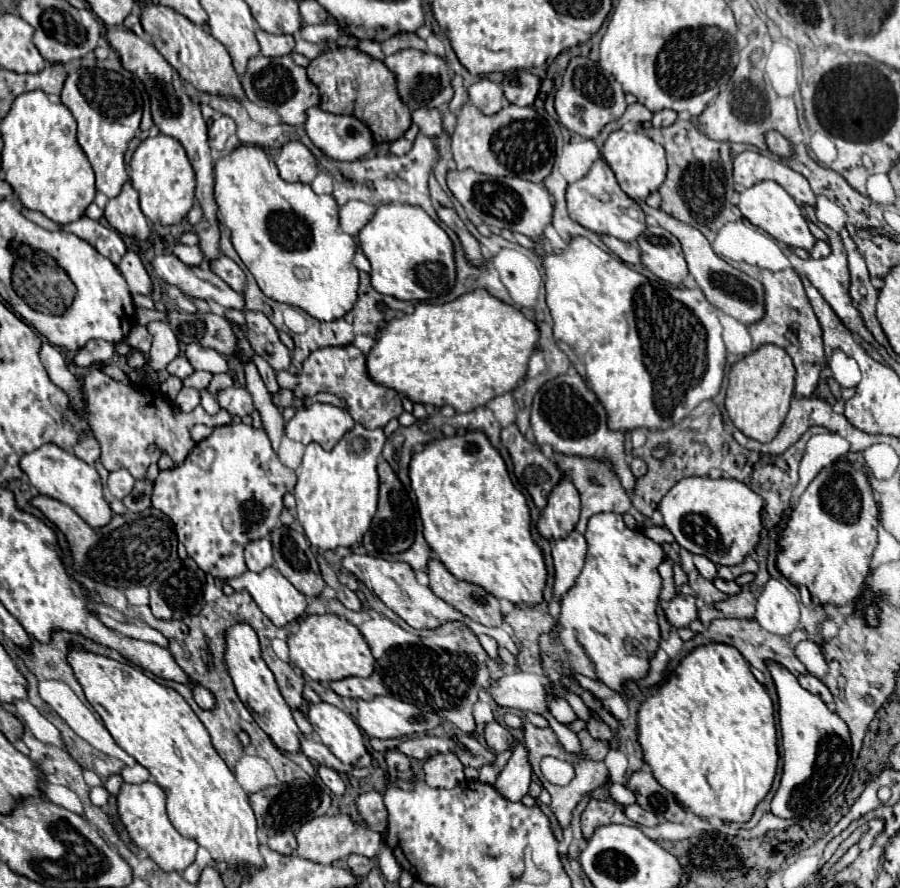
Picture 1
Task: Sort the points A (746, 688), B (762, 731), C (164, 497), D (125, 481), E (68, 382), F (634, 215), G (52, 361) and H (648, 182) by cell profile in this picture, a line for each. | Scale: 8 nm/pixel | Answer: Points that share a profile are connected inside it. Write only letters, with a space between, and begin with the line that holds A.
A B
C
D
E G
F
H

